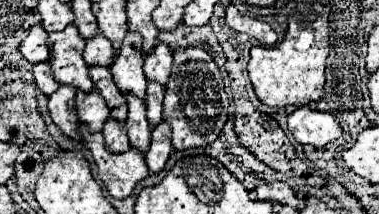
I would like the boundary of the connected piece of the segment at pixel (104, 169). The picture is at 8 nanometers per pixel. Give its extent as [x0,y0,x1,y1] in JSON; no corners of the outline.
[79,122,149,198]

